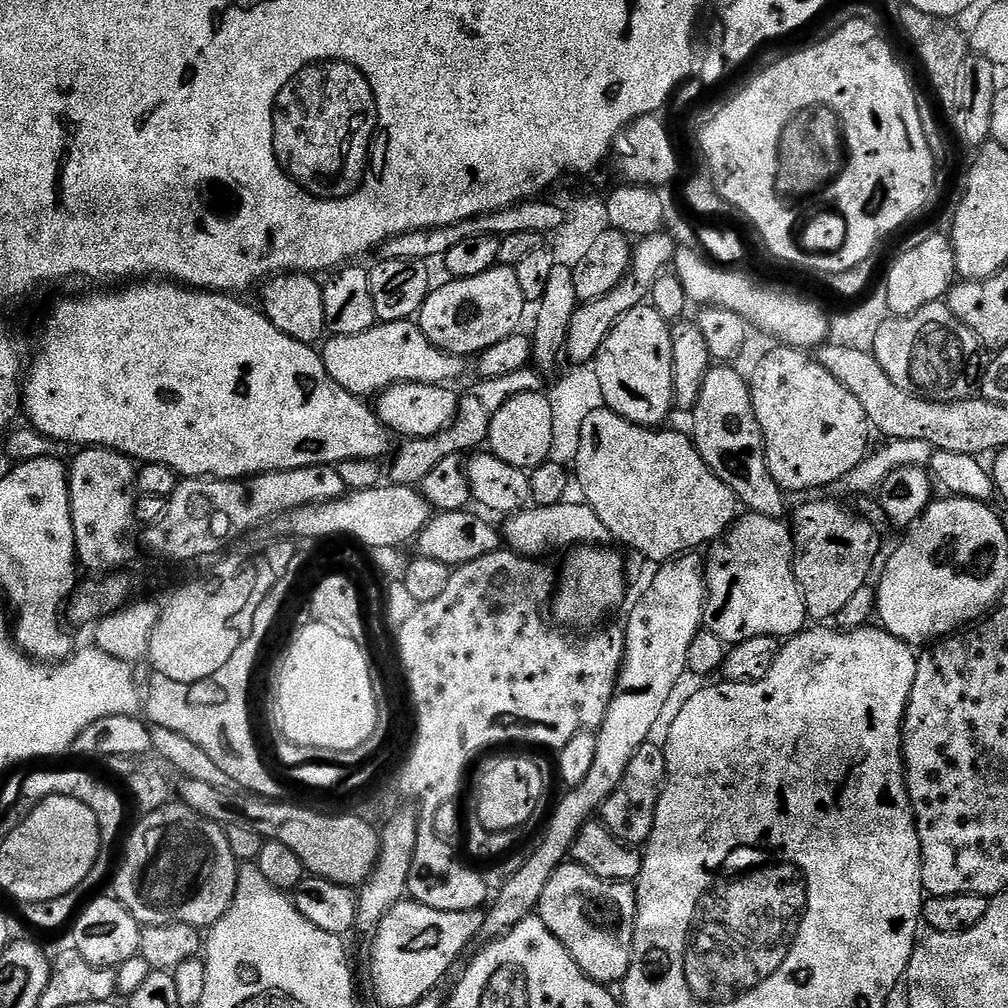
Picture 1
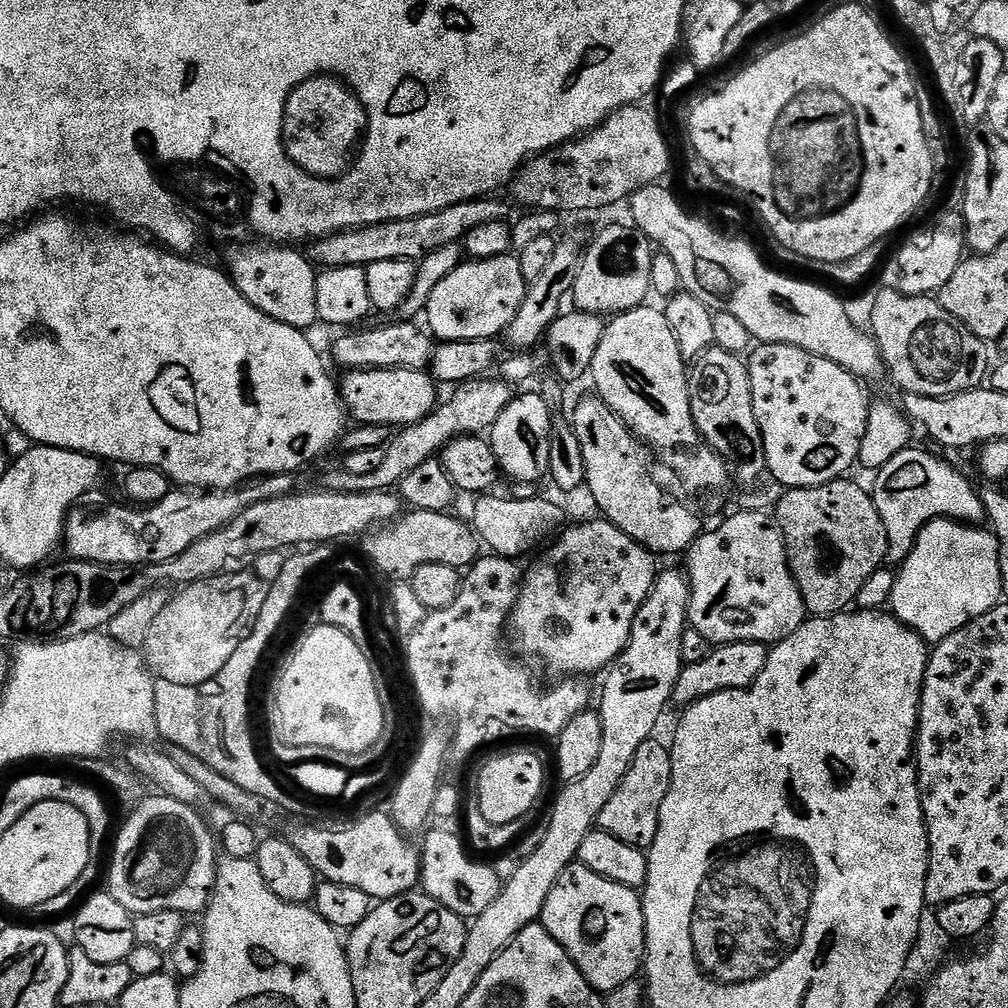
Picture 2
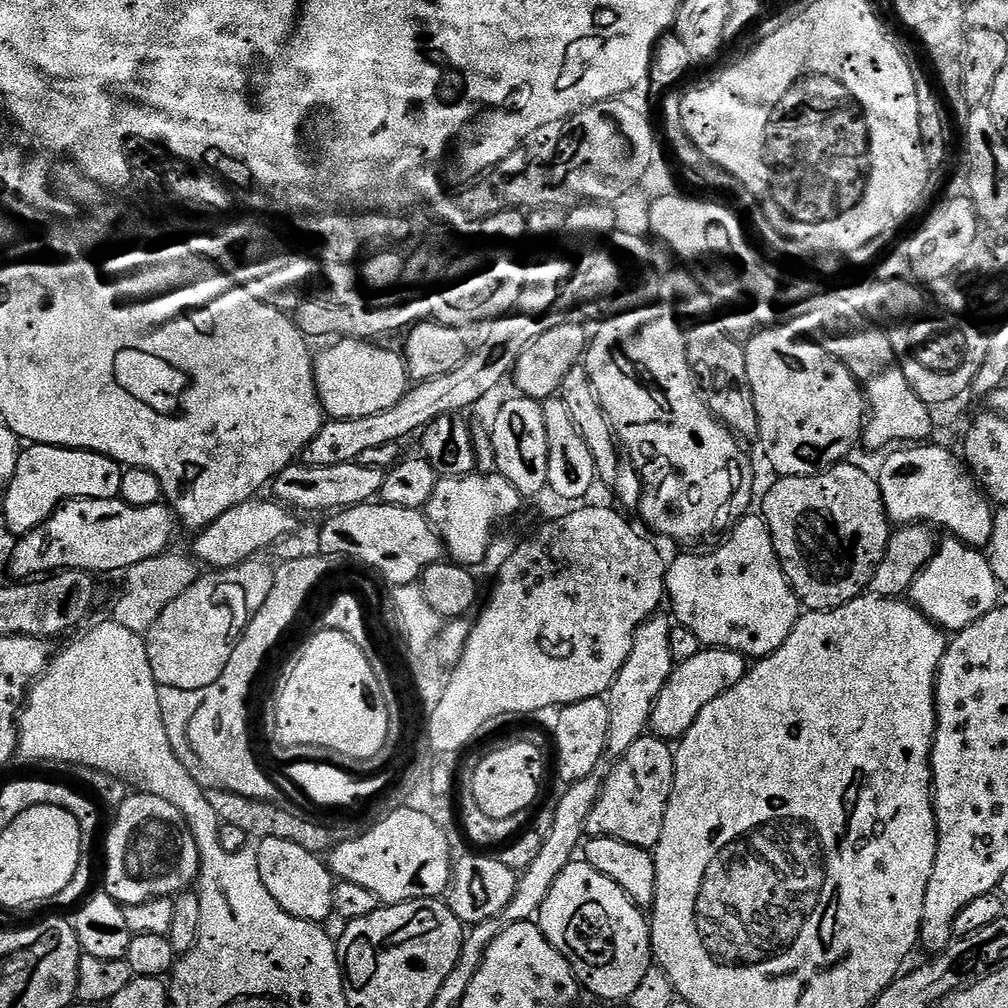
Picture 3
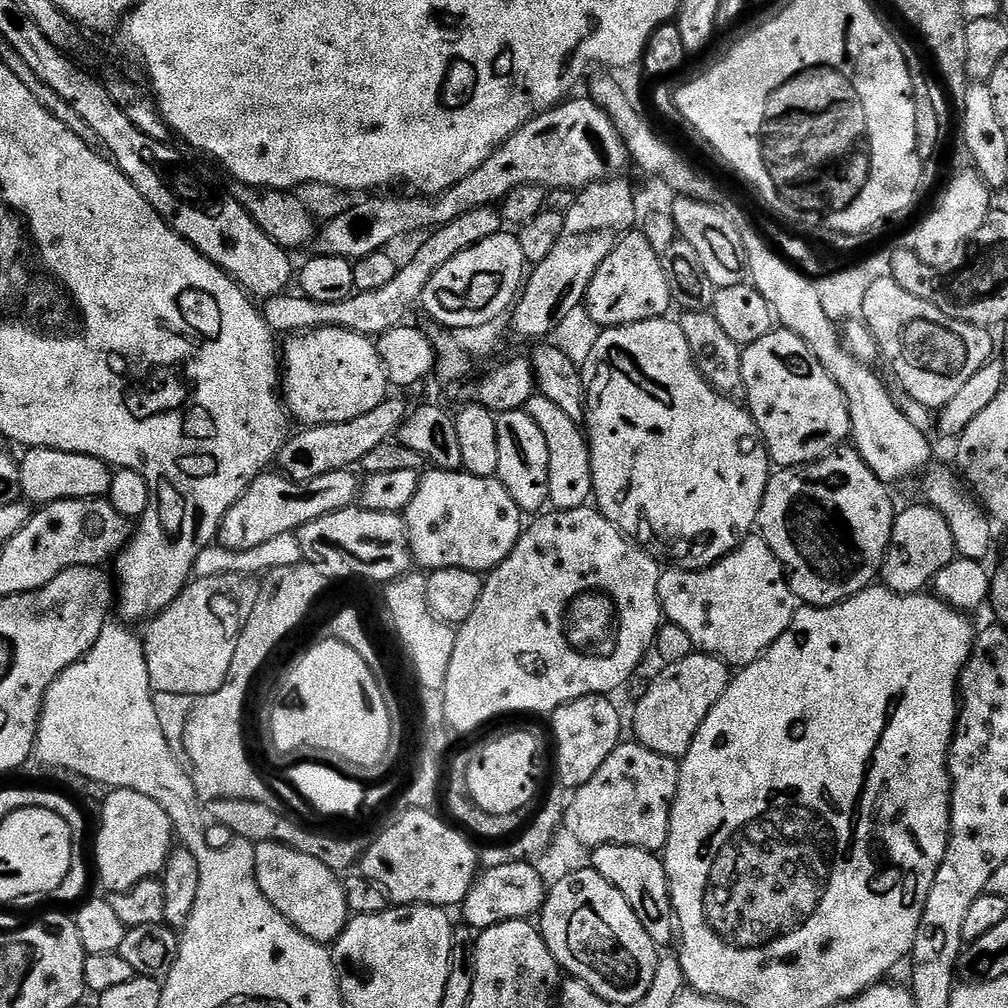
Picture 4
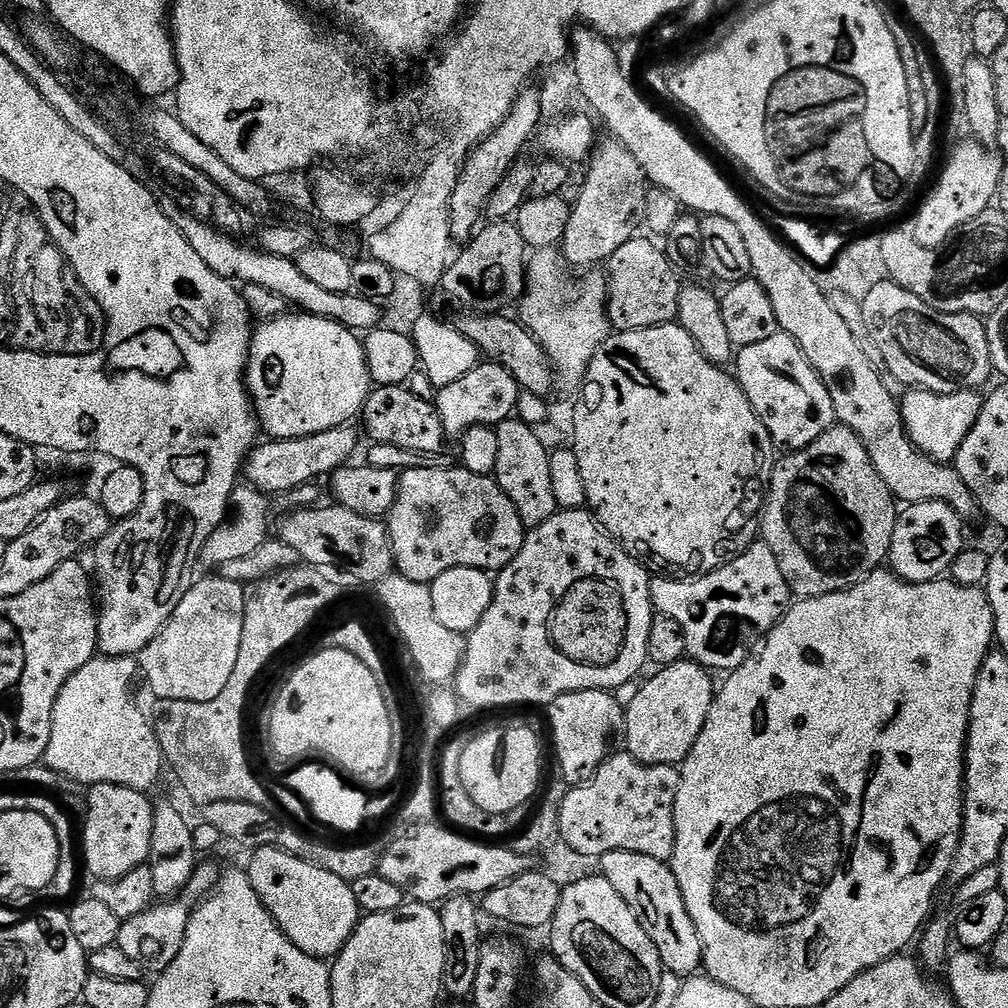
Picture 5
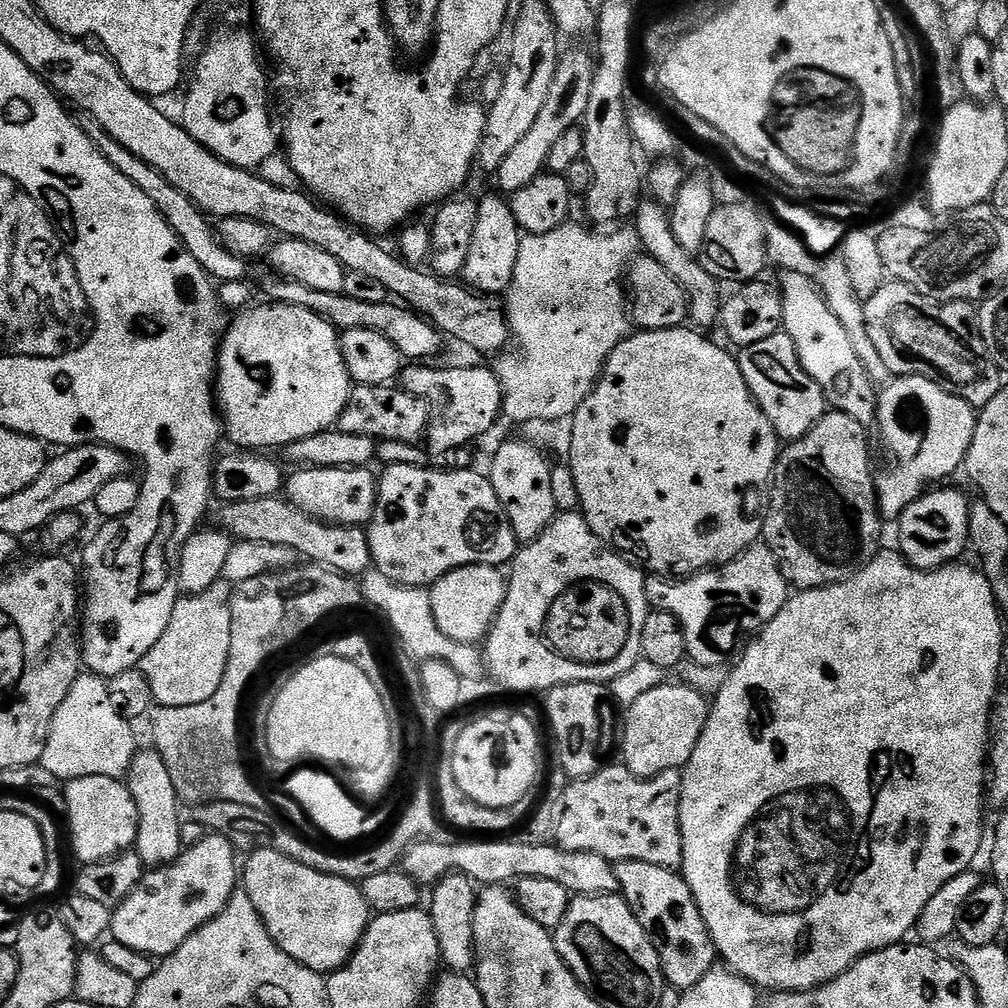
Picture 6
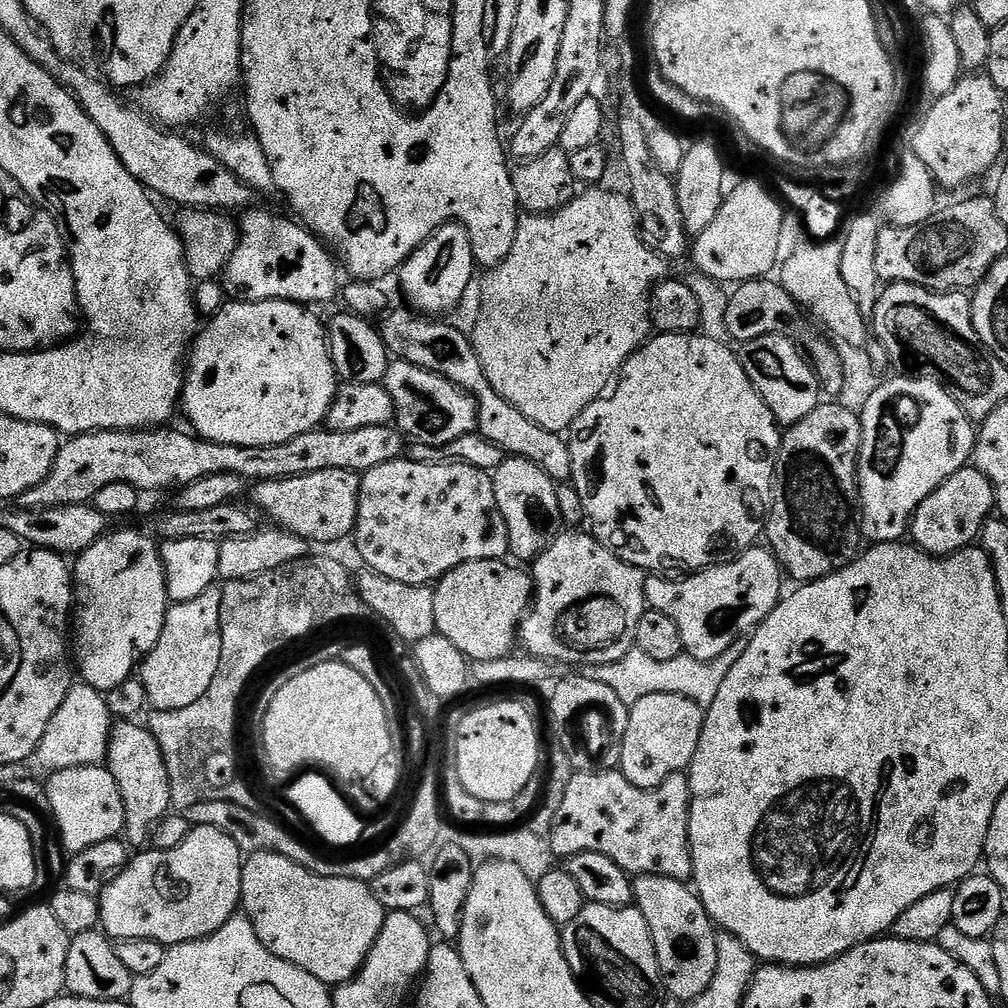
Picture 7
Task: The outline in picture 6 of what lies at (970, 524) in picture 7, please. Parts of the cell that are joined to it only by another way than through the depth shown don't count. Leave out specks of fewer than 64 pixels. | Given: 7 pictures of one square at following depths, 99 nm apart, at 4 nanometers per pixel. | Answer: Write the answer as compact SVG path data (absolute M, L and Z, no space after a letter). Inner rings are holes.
M937 487L937 492L928 490L918 497L912 505L900 515L900 545L898 551L907 558L915 568L941 568L944 564L959 561L960 556L969 547L967 500L956 488Z

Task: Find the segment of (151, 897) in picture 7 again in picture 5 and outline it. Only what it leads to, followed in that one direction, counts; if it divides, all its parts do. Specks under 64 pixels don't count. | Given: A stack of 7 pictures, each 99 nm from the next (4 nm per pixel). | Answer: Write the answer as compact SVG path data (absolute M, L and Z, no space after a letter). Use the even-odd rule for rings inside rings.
M204 862L197 863L196 869L192 871L190 882L184 888L183 898L168 898L163 902L153 903L152 907L147 908L142 914L123 921L115 943L128 957L134 958L134 962L138 962L149 973L165 972L170 962L178 958L178 950L182 950L182 942L186 938L190 904L187 904L184 899L192 900L191 902L205 899L216 887L217 879L218 868Z

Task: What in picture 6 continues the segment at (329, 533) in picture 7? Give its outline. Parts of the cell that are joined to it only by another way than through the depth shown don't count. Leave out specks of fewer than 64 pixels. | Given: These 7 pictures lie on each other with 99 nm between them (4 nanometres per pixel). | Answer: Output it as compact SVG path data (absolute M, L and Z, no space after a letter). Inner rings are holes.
M371 467L366 468L306 468L299 470L287 477L286 499L289 504L298 510L310 514L315 520L324 520L328 524L350 524L353 526L367 525L374 514L376 505L377 473Z

